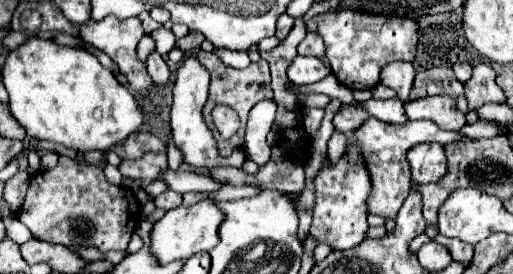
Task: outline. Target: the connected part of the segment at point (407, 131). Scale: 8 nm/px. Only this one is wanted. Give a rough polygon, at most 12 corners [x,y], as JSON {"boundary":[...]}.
{"boundary":[[370,117],[354,135],[368,163],[368,211],[396,219],[418,143],[472,141],[432,121]]}

